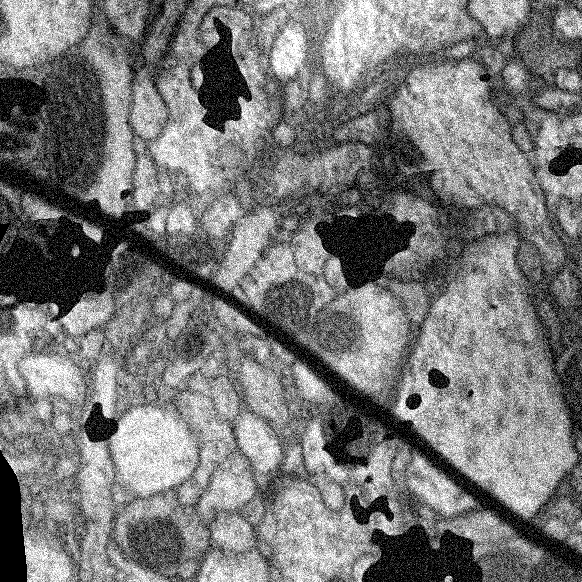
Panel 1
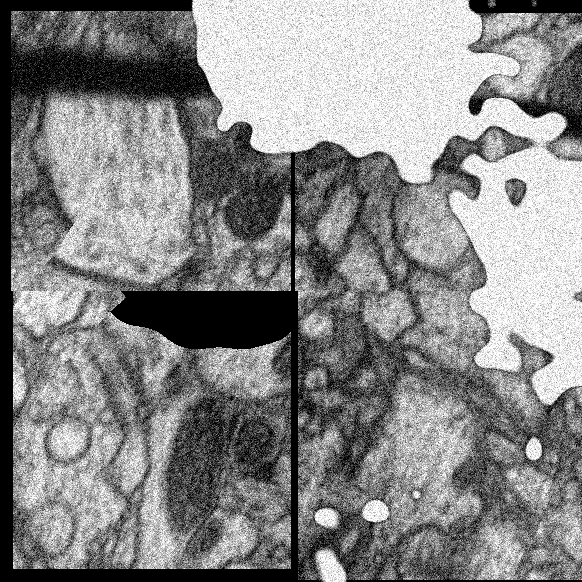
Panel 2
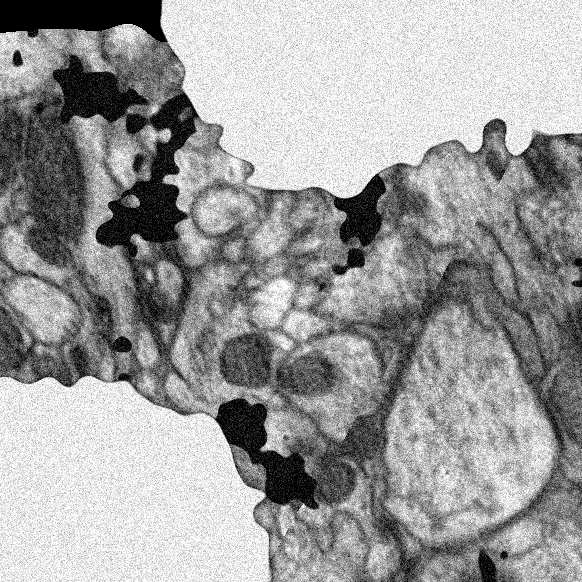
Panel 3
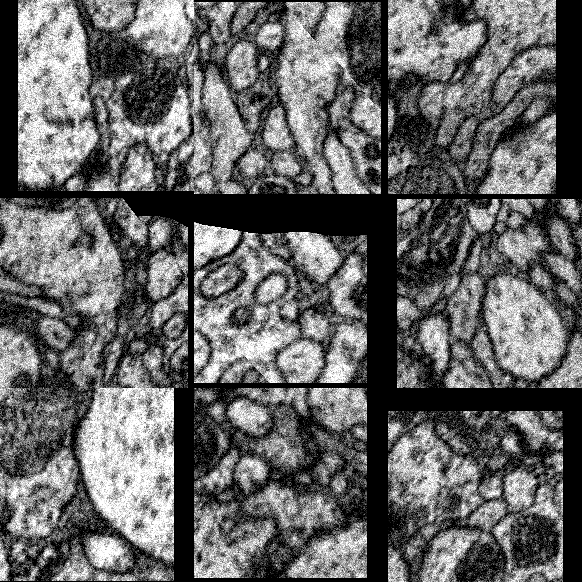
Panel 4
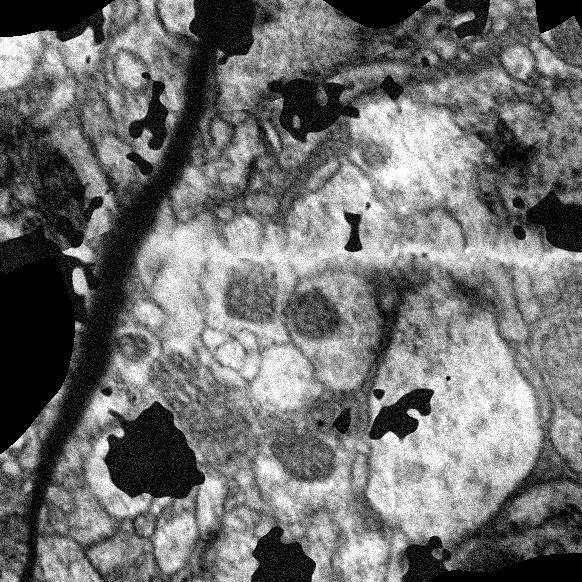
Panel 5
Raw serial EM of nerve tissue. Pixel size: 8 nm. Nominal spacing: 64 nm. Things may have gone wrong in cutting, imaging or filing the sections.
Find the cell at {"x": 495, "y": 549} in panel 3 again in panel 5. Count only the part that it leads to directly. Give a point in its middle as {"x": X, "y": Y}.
{"x": 544, "y": 500}

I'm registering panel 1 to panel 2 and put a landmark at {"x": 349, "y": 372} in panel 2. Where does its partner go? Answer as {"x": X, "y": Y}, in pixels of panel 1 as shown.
{"x": 531, "y": 71}

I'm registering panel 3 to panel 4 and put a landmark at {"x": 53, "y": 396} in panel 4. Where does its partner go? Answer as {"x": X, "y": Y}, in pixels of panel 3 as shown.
{"x": 576, "y": 398}

